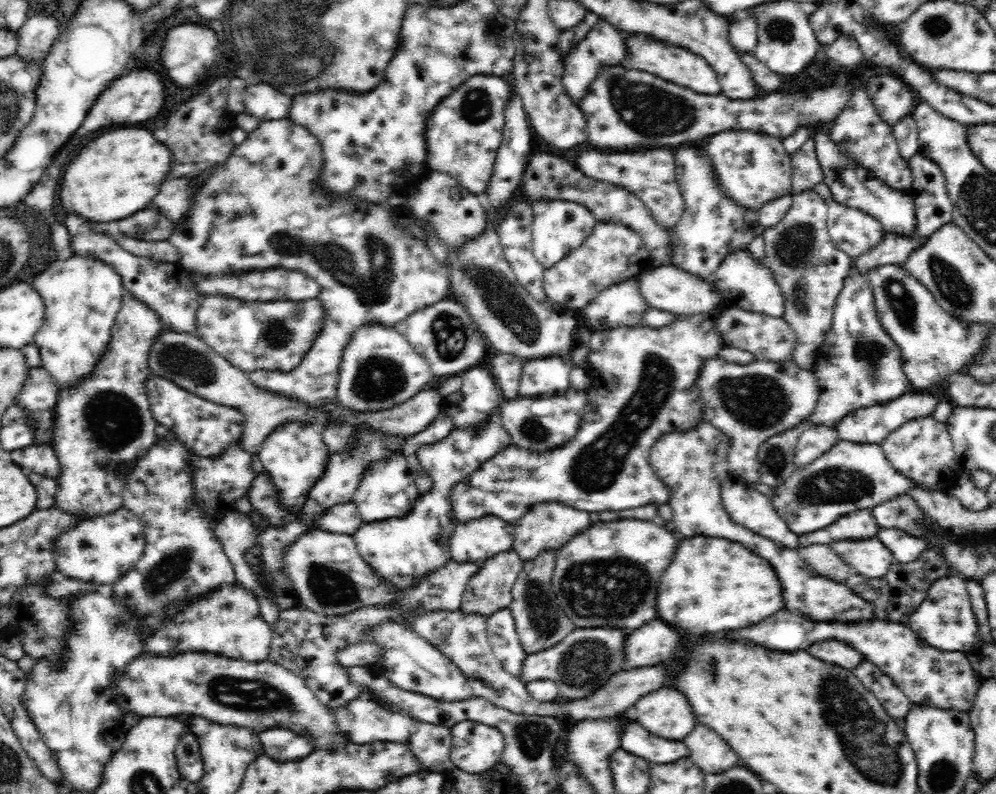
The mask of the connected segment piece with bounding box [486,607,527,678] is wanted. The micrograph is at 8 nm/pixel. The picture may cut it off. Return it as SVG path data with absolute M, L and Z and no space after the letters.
M505 607L486 617L486 628L494 656L517 678L527 652L519 641L511 610Z

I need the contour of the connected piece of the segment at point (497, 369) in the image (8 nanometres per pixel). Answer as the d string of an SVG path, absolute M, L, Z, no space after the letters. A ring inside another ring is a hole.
M497 352L496 354L498 356L492 362L492 372L494 372L496 384L502 390L504 400L510 401L510 398L519 396L517 391L520 386L523 359L511 354L499 354ZM514 388L516 388L516 392L514 392Z

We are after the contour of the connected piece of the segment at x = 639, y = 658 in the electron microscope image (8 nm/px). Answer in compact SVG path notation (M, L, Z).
M658 620L629 632L627 636L623 644L626 669L656 666L668 660L680 640L680 636L670 626Z

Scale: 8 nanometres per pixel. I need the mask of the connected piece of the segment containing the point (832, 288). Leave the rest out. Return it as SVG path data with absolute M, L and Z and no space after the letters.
M810 189L794 194L791 209L782 220L763 230L764 262L782 291L785 300L783 318L798 335L798 346L791 360L812 370L816 352L833 321L835 298L854 262L854 258L833 245L827 219L828 205Z

